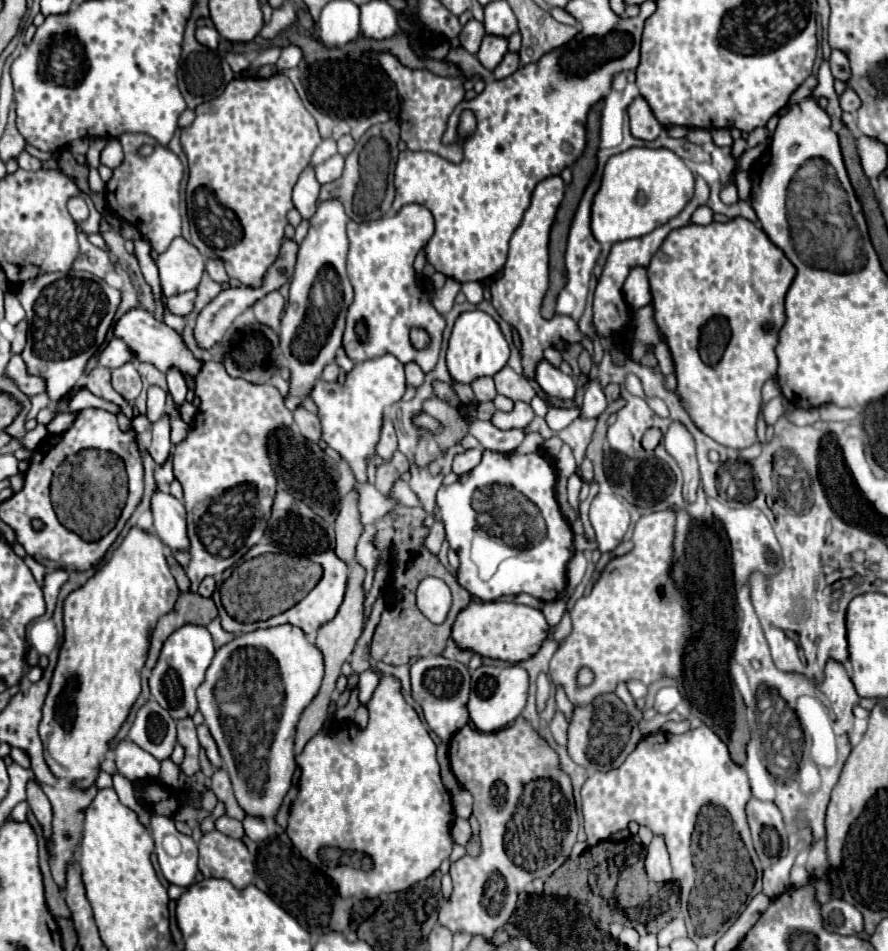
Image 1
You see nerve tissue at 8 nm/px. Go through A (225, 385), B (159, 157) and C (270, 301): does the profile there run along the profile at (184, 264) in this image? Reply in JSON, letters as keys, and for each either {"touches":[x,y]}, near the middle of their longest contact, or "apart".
{"A":"apart","B":{"touches":[169,244]},"C":"apart"}

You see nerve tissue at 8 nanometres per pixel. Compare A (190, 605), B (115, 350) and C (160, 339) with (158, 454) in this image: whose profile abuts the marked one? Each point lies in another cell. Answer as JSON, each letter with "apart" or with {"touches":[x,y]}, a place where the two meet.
{"A":"apart","B":"apart","C":"apart"}

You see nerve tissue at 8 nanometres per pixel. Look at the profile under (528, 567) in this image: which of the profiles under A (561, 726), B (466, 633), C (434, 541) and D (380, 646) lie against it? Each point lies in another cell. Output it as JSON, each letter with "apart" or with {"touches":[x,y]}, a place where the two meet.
{"A":"apart","B":{"touches":[489,600]},"C":{"touches":[443,527]},"D":{"touches":[463,587]}}

